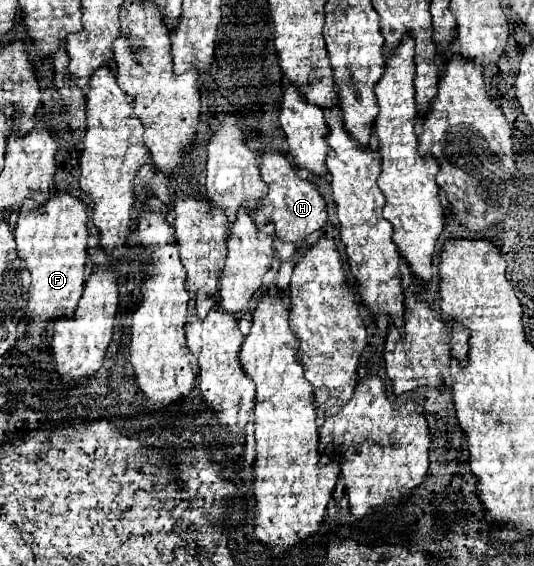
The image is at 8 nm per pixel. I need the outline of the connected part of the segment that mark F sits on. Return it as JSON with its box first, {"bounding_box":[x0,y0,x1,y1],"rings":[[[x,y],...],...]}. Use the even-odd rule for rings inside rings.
{"bounding_box":[16,190,88,348],"rings":[[[56,190],[52,192],[52,196],[48,196],[48,200],[44,204],[40,204],[40,208],[36,208],[34,200],[24,200],[22,208],[20,208],[20,218],[16,224],[16,250],[18,256],[24,260],[20,268],[30,270],[32,274],[32,284],[28,288],[28,310],[26,310],[26,320],[28,320],[28,334],[32,336],[32,344],[34,348],[40,342],[40,336],[46,334],[46,322],[52,318],[60,318],[60,316],[72,316],[72,312],[76,310],[76,304],[82,296],[84,290],[84,272],[86,272],[86,258],[88,258],[88,204],[82,198],[72,196],[66,190]]]}

